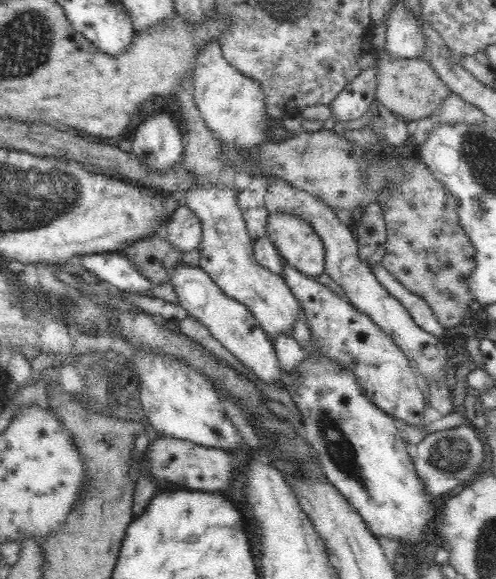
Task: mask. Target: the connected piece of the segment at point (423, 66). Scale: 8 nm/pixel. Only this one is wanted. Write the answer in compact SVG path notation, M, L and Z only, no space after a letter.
M385 48L376 52L378 58L376 73L376 99L401 116L407 122L432 116L441 107L443 100L450 94L445 82L425 60L419 58L391 58Z

